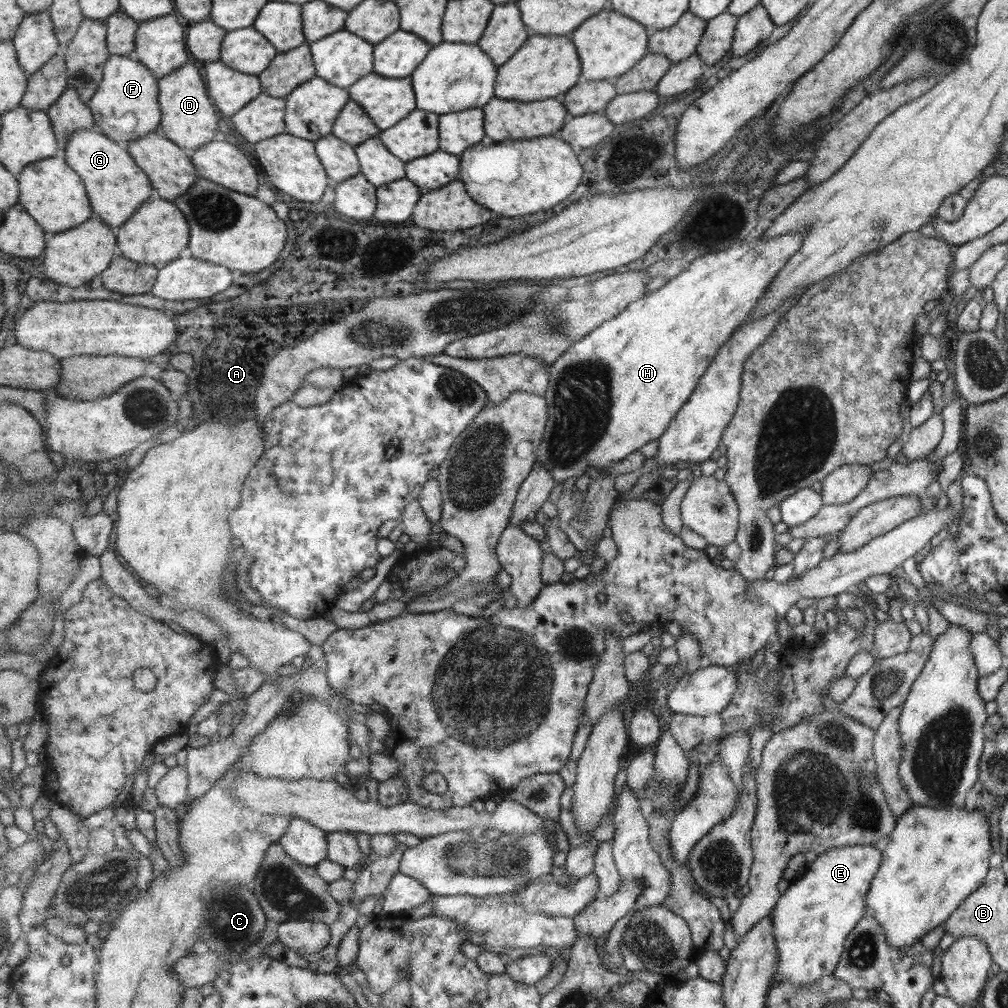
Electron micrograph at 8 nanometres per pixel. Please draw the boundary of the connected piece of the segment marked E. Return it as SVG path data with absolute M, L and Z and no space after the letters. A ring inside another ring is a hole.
M852 845L842 848L830 848L822 854L818 854L817 858L807 867L807 871L804 876L800 879L791 883L791 885L780 895L778 898L778 903L771 910L771 922L773 927L774 941L776 949L778 950L778 964L777 964L777 981L789 983L794 989L802 989L803 987L808 987L810 984L815 984L822 980L822 978L833 975L836 971L836 966L839 959L844 953L844 942L848 937L848 934L856 927L856 924L865 916L865 902L866 893L870 889L870 883L878 871L880 866L880 861L882 860L881 849L875 847L874 845Z

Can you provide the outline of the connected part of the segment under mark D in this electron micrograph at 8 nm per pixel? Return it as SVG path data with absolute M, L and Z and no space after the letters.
M186 64L160 81L160 102L163 106L161 130L191 153L214 141L220 130L218 110L208 94L208 88L205 76L196 64Z

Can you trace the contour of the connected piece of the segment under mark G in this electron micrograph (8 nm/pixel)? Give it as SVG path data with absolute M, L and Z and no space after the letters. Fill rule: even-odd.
M98 128L76 131L64 156L68 164L83 176L96 214L114 227L128 223L152 196L154 184L151 177L138 164L127 145L115 141Z

